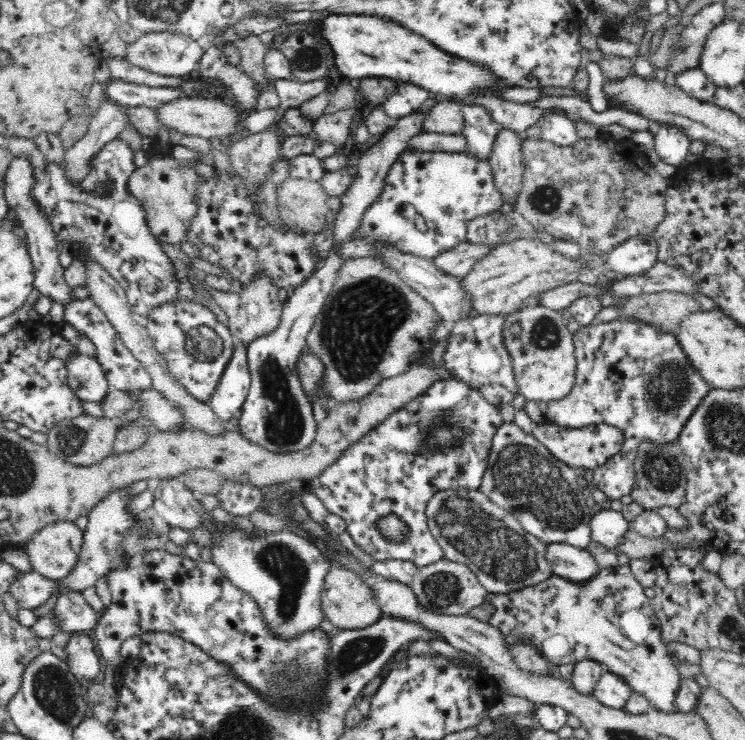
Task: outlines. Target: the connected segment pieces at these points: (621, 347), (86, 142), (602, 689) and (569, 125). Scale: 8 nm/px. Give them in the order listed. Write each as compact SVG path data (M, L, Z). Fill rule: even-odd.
M620 317L618 320L612 322L602 322L601 324L592 324L590 326L583 326L576 334L573 335L574 338L574 347L575 347L575 356L577 359L577 371L575 384L572 388L572 391L562 400L554 400L548 402L548 408L544 414L544 419L552 424L560 425L564 428L582 428L589 425L595 424L609 424L619 428L624 435L624 442L620 453L612 456L602 467L594 470L596 473L593 476L593 480L597 485L597 497L606 497L608 499L614 500L628 500L632 489L634 488L635 483L635 472L634 472L634 460L638 456L638 445L640 441L650 440L656 445L661 445L667 443L668 441L676 441L679 437L680 431L684 426L684 423L689 419L689 416L696 410L696 406L702 402L702 398L706 396L708 390L708 384L698 376L698 372L694 372L692 364L688 364L686 360L686 354L682 351L682 347L678 344L678 338L676 333L664 332L654 326L644 324L644 322L630 321L625 317Z
M110 102L102 103L89 121L86 135L65 151L63 156L65 175L73 184L80 184L80 180L86 178L92 156L96 156L104 144L118 138L118 135L130 125L124 107Z
M606 671L596 682L593 695L604 706L622 709L632 693L631 686L624 679L617 674Z
M546 113L536 126L540 127L542 140L558 146L573 145L579 139L575 122L567 113Z

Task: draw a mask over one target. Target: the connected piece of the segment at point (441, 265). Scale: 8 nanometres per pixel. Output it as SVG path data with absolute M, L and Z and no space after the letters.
M464 241L450 250L438 253L432 261L442 272L461 279L477 263L477 260L486 256L494 247L496 244L490 246Z

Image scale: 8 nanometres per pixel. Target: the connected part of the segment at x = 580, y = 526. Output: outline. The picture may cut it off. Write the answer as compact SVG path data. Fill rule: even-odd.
M514 422L502 423L494 433L488 466L479 489L500 508L512 513L526 532L537 536L545 544L568 543L574 547L586 549L591 541L589 522L592 518L590 514L592 496L583 489L581 478L576 476L573 467L556 459L532 433L524 432Z

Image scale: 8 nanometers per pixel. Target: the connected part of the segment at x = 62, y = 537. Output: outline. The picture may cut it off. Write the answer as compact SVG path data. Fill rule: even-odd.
M53 522L32 534L24 543L34 572L61 581L78 564L83 547L83 532L65 522Z

